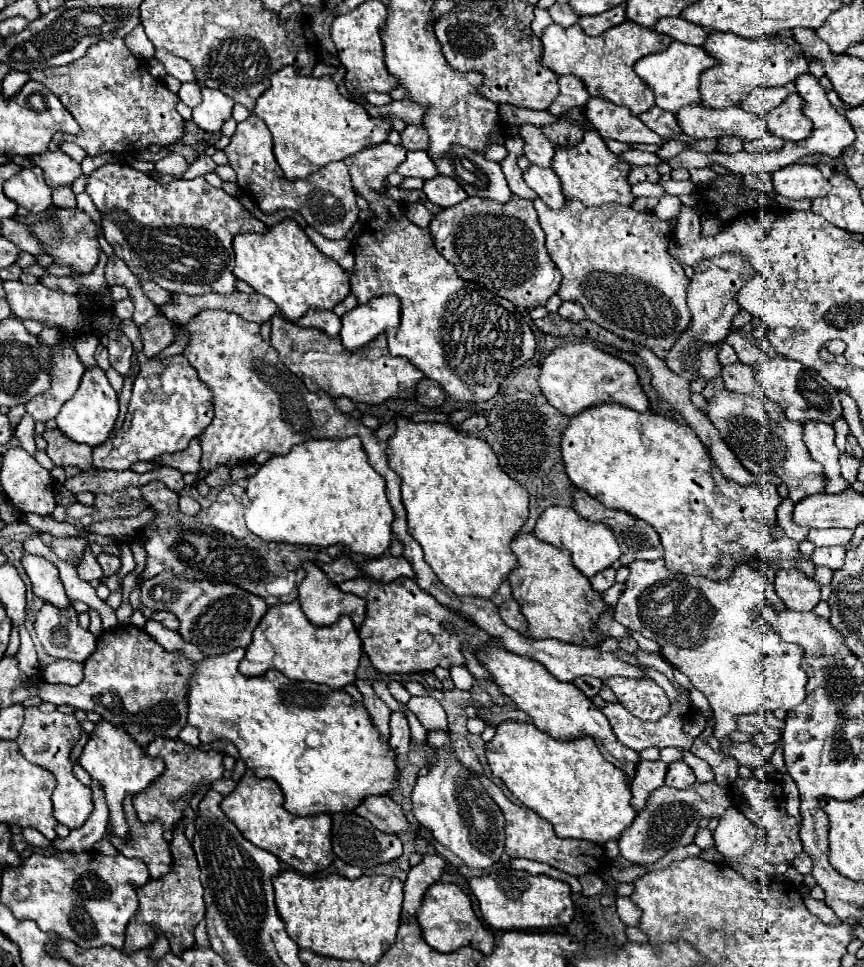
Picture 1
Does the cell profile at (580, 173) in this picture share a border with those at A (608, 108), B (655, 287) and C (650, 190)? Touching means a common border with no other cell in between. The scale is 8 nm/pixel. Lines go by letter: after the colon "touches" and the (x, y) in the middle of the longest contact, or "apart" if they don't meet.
A: touches (598, 133)
B: touches (598, 206)
C: touches (631, 192)

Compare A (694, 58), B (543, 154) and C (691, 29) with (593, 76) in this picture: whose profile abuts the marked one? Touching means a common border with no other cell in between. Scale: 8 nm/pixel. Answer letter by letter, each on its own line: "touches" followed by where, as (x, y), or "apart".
A: touches (641, 77)
B: apart
C: touches (663, 33)

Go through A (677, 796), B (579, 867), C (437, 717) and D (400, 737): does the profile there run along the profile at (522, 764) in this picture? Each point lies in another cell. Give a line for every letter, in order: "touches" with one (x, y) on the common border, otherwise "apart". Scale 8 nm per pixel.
A: touches (628, 826)
B: touches (553, 829)
C: apart
D: apart

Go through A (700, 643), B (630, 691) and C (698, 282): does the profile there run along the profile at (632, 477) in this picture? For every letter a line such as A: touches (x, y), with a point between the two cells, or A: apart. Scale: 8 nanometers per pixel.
A: touches (701, 575)
B: apart
C: apart

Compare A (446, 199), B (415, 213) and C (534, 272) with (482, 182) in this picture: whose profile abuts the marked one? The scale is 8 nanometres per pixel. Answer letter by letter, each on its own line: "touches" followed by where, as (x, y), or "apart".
A: touches (457, 182)
B: apart
C: touches (491, 198)

